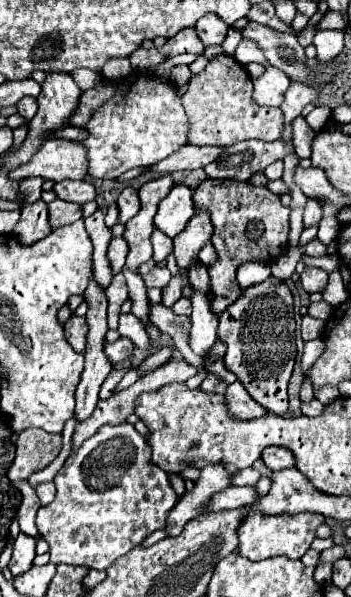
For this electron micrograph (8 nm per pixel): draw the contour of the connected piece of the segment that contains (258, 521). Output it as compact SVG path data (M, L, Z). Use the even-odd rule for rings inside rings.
M249 514L245 522L239 528L239 554L249 558L249 560L265 560L265 558L275 558L275 556L287 556L287 558L301 558L313 538L315 530L319 524L323 524L321 514L279 514L279 516L263 516L263 514Z

